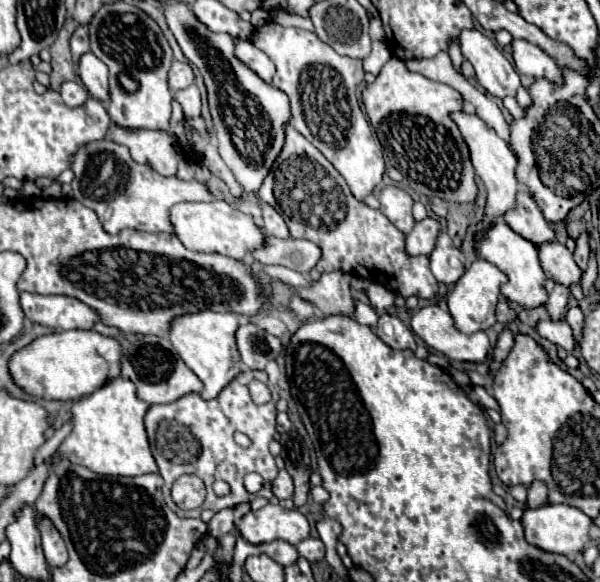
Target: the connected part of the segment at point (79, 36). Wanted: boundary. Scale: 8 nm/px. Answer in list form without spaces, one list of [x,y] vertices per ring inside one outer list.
[[[78,26],[72,36],[70,36],[70,50],[72,50],[72,58],[74,62],[90,50],[90,40],[88,40],[88,28],[86,26]]]

